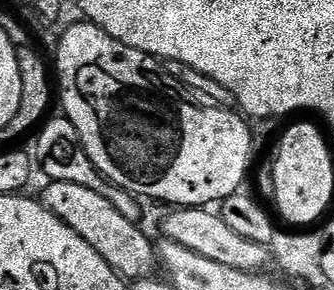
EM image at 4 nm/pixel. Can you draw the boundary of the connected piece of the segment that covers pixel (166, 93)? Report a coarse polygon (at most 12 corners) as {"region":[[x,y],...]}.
{"region":[[78,21],[57,95],[93,167],[172,208],[251,167],[238,110]]}

